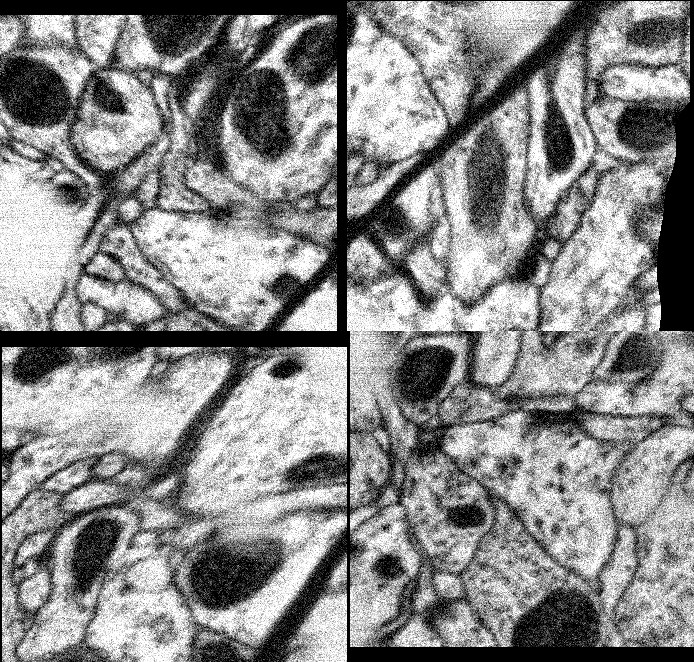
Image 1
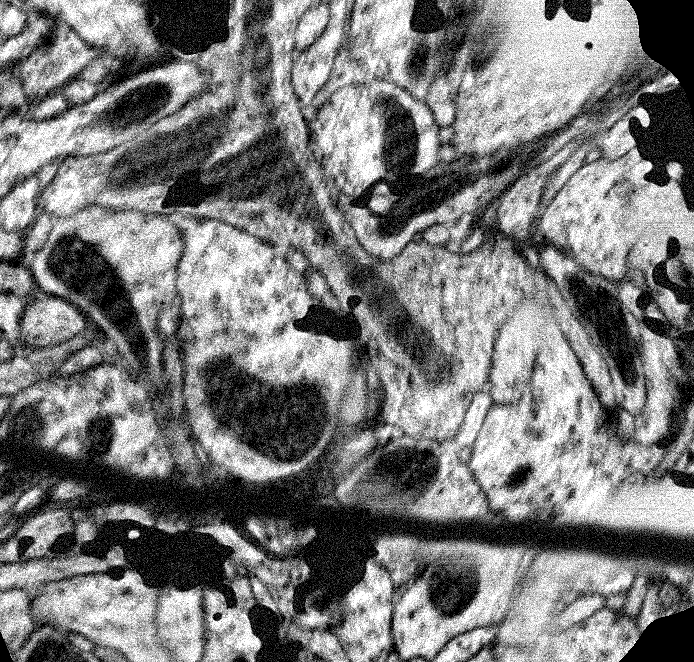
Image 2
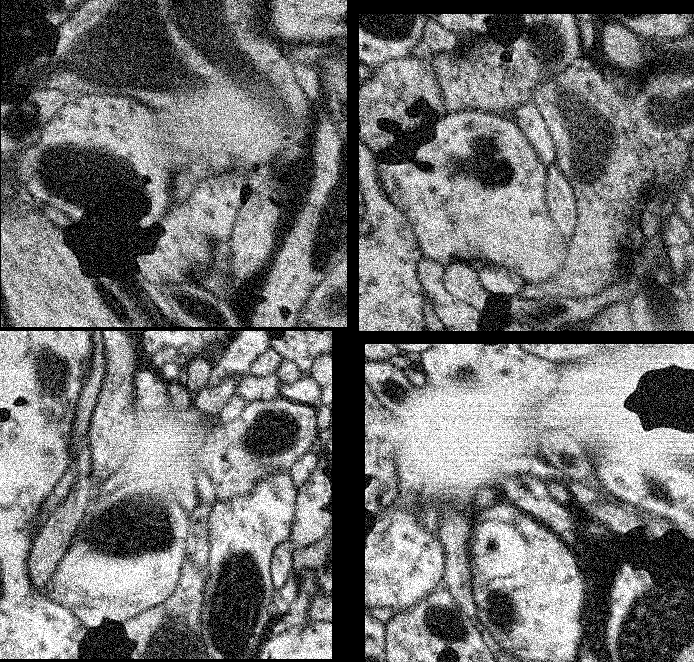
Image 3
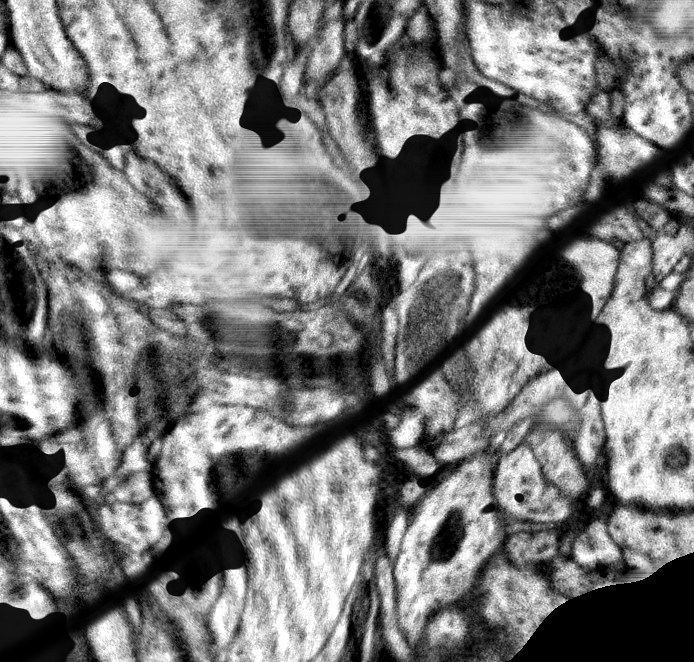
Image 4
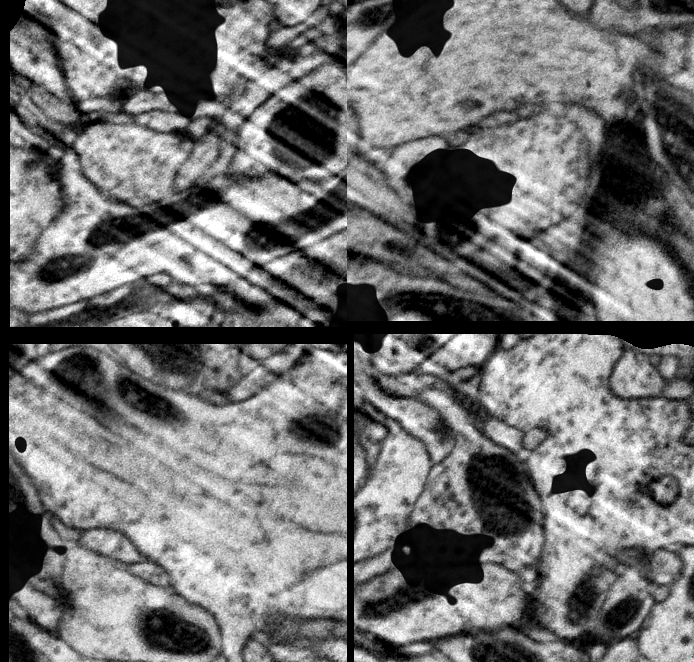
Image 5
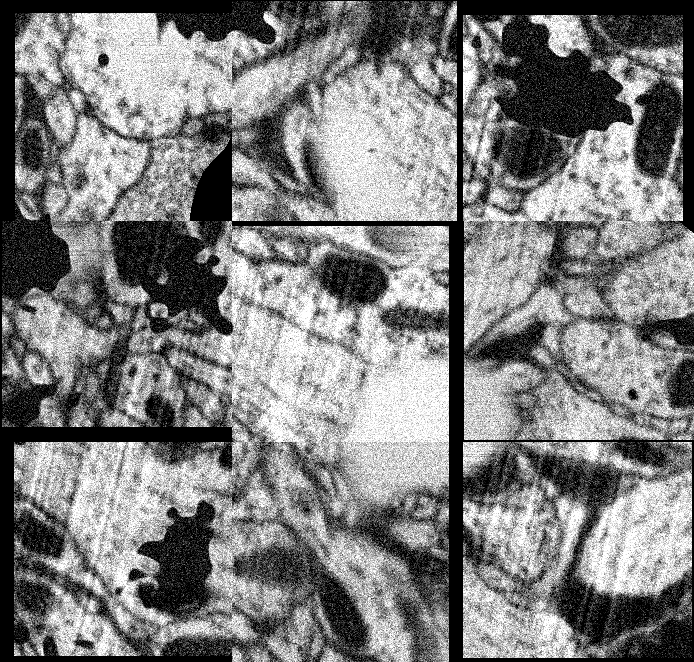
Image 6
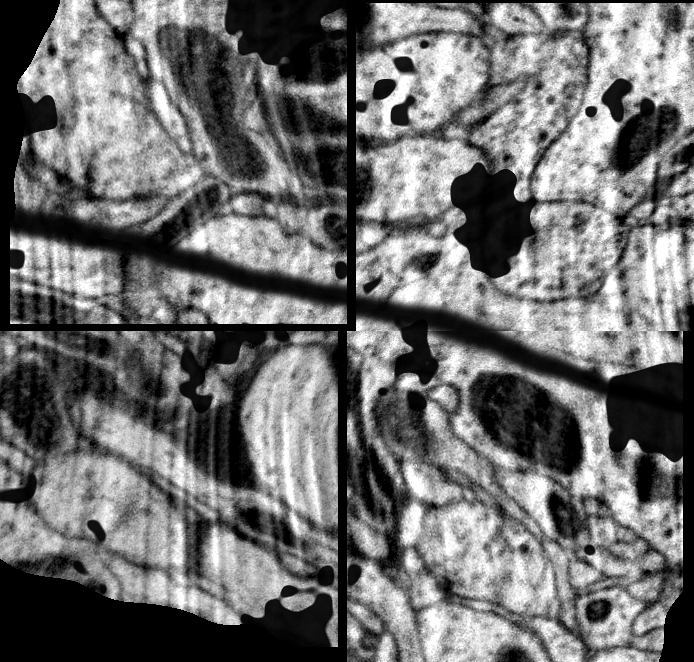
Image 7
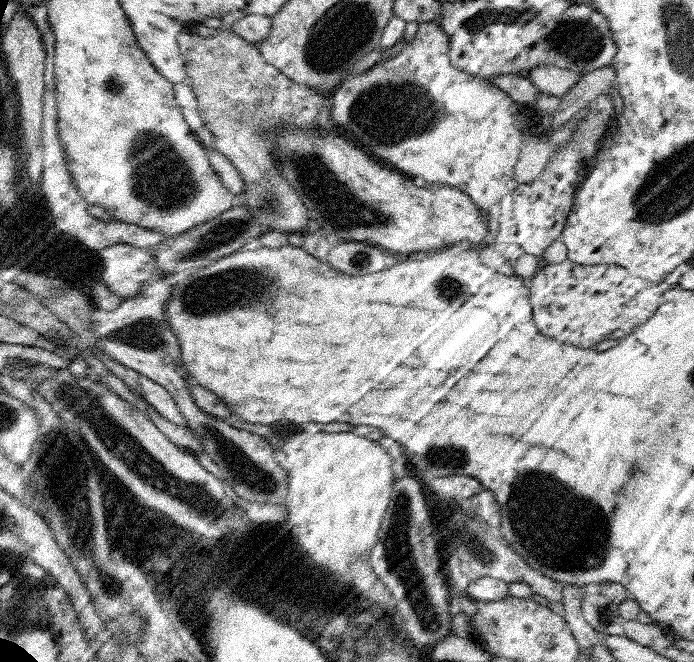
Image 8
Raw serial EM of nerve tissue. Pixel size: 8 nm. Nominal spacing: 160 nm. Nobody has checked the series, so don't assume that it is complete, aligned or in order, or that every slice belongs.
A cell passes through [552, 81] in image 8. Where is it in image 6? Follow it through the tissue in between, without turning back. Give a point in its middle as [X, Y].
[225, 347]

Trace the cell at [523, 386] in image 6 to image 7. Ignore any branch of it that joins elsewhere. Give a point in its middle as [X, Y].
[424, 483]

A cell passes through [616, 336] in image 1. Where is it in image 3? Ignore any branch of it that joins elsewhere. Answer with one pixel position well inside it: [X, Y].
[547, 313]

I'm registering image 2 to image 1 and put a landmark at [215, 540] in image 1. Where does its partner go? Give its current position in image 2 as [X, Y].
[447, 82]

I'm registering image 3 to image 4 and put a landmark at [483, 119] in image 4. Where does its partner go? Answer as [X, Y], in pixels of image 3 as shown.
[446, 606]

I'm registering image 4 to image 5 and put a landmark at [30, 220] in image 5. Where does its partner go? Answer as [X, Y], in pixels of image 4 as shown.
[501, 556]

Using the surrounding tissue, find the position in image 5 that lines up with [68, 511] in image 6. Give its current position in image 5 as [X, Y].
[649, 17]

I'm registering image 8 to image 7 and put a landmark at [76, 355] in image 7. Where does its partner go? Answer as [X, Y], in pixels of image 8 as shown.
[100, 451]

